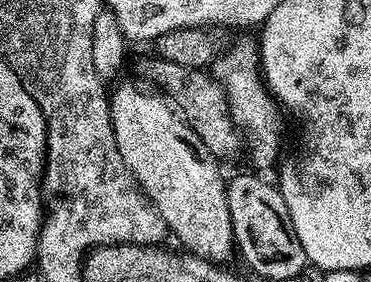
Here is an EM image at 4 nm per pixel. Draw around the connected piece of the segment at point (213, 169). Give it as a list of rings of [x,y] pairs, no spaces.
[[[119,82],[118,88],[109,92],[110,116],[112,129],[116,137],[116,149],[120,149],[120,157],[124,157],[124,165],[132,173],[143,193],[150,198],[152,205],[164,217],[169,234],[183,243],[185,250],[191,255],[208,259],[215,265],[225,264],[230,251],[235,250],[234,230],[228,213],[226,200],[227,180],[222,179],[220,161],[200,141],[200,137],[187,125],[185,118],[172,106],[165,95],[154,89],[134,83]]]

